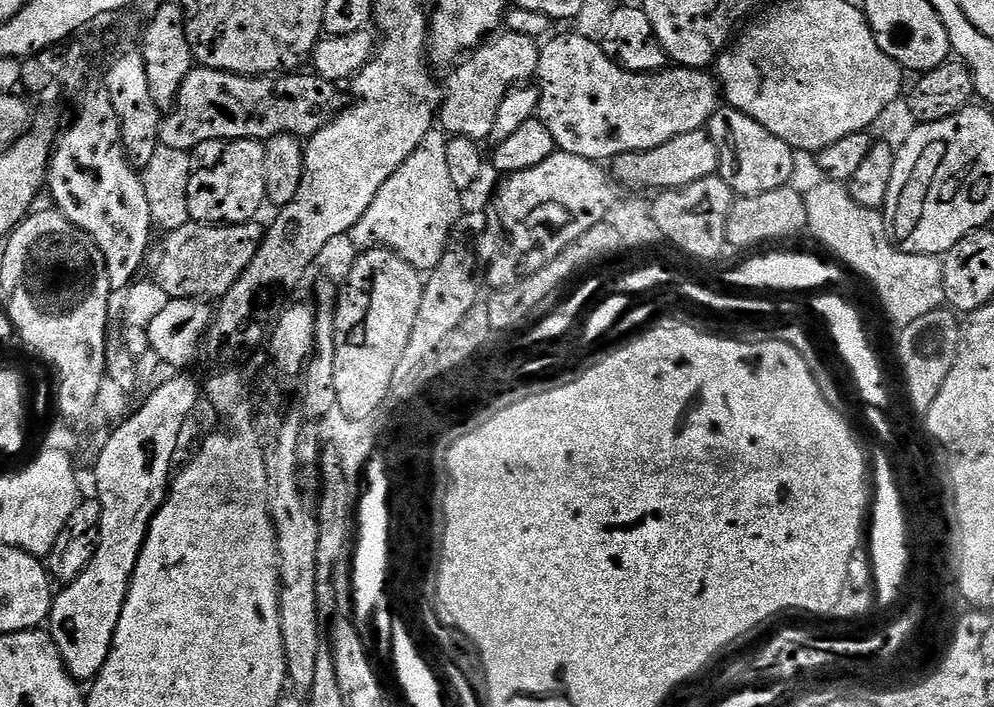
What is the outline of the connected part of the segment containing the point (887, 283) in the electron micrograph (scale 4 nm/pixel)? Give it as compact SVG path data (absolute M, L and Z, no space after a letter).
M827 178L821 181L821 184L814 185L810 190L807 189L804 197L808 215L807 231L813 232L837 256L835 259L841 265L849 264L858 275L865 276L876 287L876 292L880 295L880 300L884 303L889 318L896 323L896 326L906 325L914 318L922 318L922 314L930 314L935 308L941 307L944 304L941 261L934 256L919 256L901 252L889 233L883 215L877 209L863 208L858 202L854 202L854 198L841 181Z

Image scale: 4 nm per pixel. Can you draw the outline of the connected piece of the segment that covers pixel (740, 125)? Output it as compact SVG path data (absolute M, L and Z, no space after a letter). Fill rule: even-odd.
M721 106L708 119L706 131L714 146L718 146L718 175L737 197L766 194L770 190L786 188L793 183L797 153L786 142L782 142L778 134L770 134L766 126L754 122L754 118L742 114L736 108Z

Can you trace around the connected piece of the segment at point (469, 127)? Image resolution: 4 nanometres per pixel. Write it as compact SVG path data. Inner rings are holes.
M504 30L501 31L495 38L489 39L487 42L481 44L480 47L475 49L475 51L473 51L467 58L461 59L459 63L457 63L455 67L451 69L450 75L452 75L452 77L449 78L448 84L446 80L446 87L442 92L442 103L440 106L440 115L438 117L439 127L443 129L443 131L447 133L449 137L465 136L466 138L470 138L471 140L475 140L477 142L487 141L490 130L494 130L494 117L498 115L498 106L502 106L502 98L506 98L506 94L508 91L510 91L511 88L516 87L518 84L531 81L533 77L535 77L536 71L538 70L540 49L541 45L537 43L535 39L528 37L526 34L514 33Z

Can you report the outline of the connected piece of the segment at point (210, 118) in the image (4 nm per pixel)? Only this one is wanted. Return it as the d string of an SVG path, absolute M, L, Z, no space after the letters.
M193 67L178 90L176 103L160 121L160 143L191 153L202 142L211 140L267 142L278 134L310 137L341 111L341 89L321 76L300 75L239 76L213 68Z

